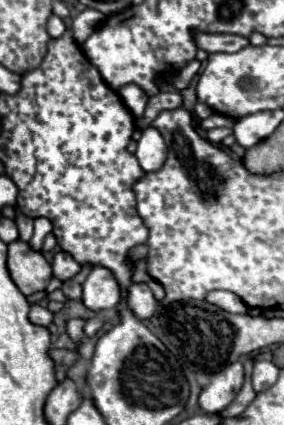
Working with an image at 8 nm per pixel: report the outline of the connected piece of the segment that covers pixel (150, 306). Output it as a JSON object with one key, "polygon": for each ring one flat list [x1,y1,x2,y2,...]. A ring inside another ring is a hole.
{"polygon":[[132,284,128,292,128,308,138,318,150,320,158,310,158,302,146,284]]}

